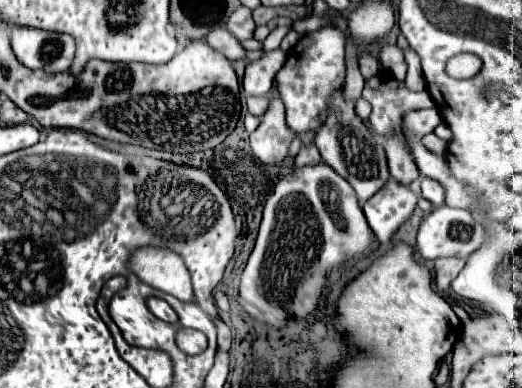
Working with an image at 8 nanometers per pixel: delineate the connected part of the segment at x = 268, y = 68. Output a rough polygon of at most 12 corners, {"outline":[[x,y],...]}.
{"outline":[[281,49],[247,63],[243,89],[263,97],[285,63]]}

